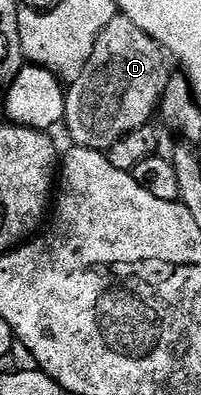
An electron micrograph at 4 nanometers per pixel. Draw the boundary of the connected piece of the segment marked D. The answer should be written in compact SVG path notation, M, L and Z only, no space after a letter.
M115 16L100 32L100 36L96 40L96 44L92 48L92 56L88 56L88 64L84 64L84 72L80 72L80 76L75 82L69 83L66 91L66 117L64 119L64 130L70 133L70 142L75 146L83 146L84 148L92 148L103 152L109 151L112 144L116 144L116 140L120 140L120 136L124 136L128 132L132 132L136 128L147 125L151 121L150 117L157 115L160 110L162 95L167 86L171 85L170 70L166 67L168 63L167 55L161 46L152 40L152 36L148 36L148 32L144 32L140 28L136 28L136 24L132 24L132 20L121 16Z

